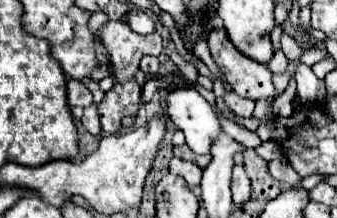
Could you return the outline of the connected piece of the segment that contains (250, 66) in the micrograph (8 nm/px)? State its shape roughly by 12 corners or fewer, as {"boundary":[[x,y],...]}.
{"boundary":[[221,25],[207,43],[221,75],[253,101],[277,95],[273,73],[243,57]]}

